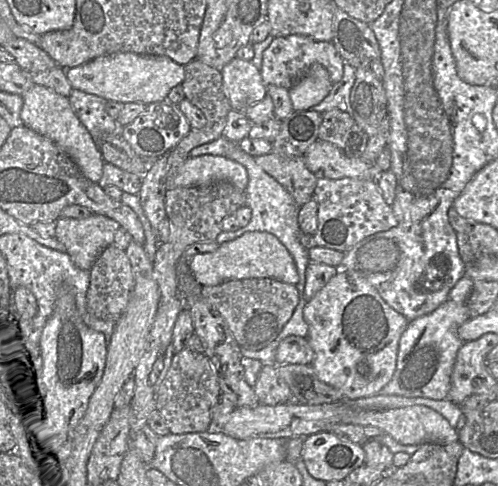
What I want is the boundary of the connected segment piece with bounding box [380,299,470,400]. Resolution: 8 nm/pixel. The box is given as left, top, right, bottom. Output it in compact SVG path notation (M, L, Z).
M448 299L431 313L409 321L399 340L395 372L380 394L434 400L447 399L456 355L464 343L458 337L457 329L469 317L466 303Z

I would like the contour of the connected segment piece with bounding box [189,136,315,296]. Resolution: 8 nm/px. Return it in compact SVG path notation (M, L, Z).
M221 136L215 141L192 149L189 152L189 157L194 158L206 154L224 156L228 159L234 160L242 164L246 168L248 174L246 205L248 205L251 209L251 220L245 227L240 227L235 231L221 231L215 241L220 244L224 241L234 240L242 236L244 233L253 231L264 231L273 234L286 247L293 257L299 274L299 281L295 286L298 289L299 296L303 296L303 290L306 284L306 269L310 263L309 247L315 244L308 245L309 242L307 242L307 236L304 236L300 231L297 219L300 207L295 203L287 190L255 162L255 158L253 156L247 154L239 147L239 143L231 142Z

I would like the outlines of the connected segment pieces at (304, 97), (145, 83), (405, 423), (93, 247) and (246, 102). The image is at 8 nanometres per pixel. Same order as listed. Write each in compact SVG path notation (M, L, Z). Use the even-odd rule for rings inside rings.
M318 63L313 64L308 73L289 89L293 110L310 110L330 93L332 86L327 69Z
M122 52L103 55L81 66L66 69L66 76L73 89L120 103L151 104L163 101L173 87L183 83L185 66L163 55Z
M425 406L346 413L342 415L340 422L363 427L377 427L402 445L422 445L424 443L449 444L459 441L458 431L439 413Z
M93 214L84 219L58 218L55 238L65 246L65 252L78 268L90 270L101 251L113 244L119 224L106 216Z
M236 56L220 72L223 91L232 110L244 111L267 95L260 70L252 61L242 60Z

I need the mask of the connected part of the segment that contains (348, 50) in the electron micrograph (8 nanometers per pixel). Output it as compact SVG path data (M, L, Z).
M334 3L331 42L343 61L353 67L369 67L373 60L380 60L380 47L370 25L352 18Z

